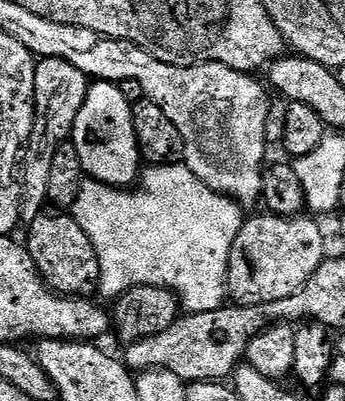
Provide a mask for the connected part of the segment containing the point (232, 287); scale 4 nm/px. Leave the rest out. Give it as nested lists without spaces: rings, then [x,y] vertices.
[[[270,212],[264,214],[264,218],[250,217],[244,221],[231,249],[231,260],[227,269],[228,289],[230,297],[240,306],[260,306],[293,296],[309,279],[314,278],[328,257],[323,230],[314,222],[314,217],[311,219],[307,218],[308,216],[284,216]]]

